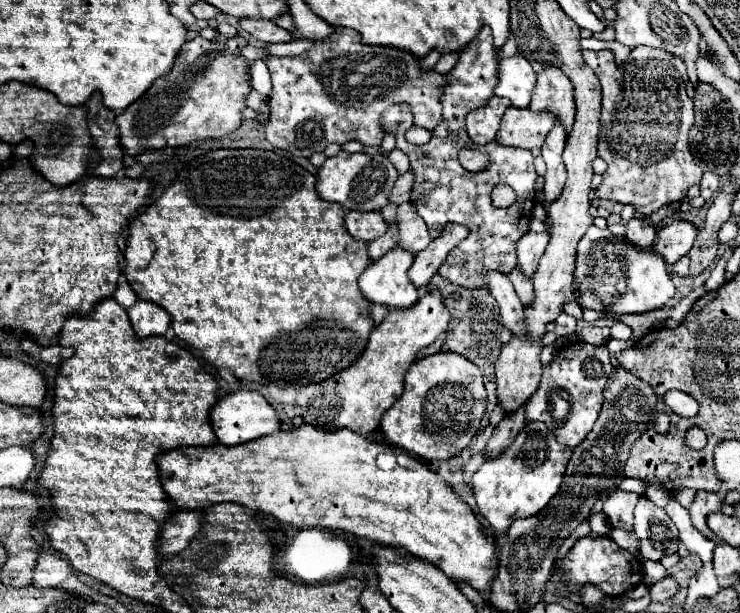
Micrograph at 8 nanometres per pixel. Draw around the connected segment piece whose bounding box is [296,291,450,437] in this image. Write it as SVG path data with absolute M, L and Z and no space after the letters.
M428 291L416 305L412 305L412 309L390 311L386 315L386 319L370 333L368 345L354 365L344 369L344 373L336 373L336 377L332 377L328 381L296 389L296 405L300 407L300 417L304 419L304 423L316 425L320 429L344 429L344 427L348 427L354 433L370 437L380 427L380 417L384 415L384 411L388 411L390 405L396 403L398 397L402 395L404 375L406 375L408 367L414 363L418 351L428 347L430 343L434 343L436 337L446 331L448 321L450 321L450 313L442 303L440 291Z

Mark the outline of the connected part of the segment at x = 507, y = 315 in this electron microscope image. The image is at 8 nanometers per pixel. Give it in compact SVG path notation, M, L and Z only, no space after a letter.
M488 271L488 289L492 297L496 299L502 315L502 325L516 337L524 337L524 307L514 291L514 285L504 273L498 271Z

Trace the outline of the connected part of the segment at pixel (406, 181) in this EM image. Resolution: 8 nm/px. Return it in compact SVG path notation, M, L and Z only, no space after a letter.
M410 171L404 173L404 175L400 175L398 181L396 181L396 185L394 185L394 189L392 189L392 193L390 193L390 199L388 199L388 201L394 203L394 205L400 205L400 203L404 203L404 201L410 201L412 181L414 181L414 177L412 177Z

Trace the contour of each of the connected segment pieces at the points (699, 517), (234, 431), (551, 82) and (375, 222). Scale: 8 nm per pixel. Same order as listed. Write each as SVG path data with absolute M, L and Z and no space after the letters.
M698 491L698 495L696 495L692 507L688 509L688 511L690 511L690 517L692 517L692 523L696 525L696 529L700 529L700 533L704 533L704 537L712 539L714 543L718 543L720 539L708 529L706 517L708 517L710 513L720 511L722 499L724 499L724 493L706 493L706 491Z
M246 389L220 397L210 411L210 425L218 443L224 443L224 445L242 445L262 435L280 431L280 419L272 409L272 405L258 391L246 391Z
M544 67L538 73L538 83L530 103L532 111L548 111L560 121L566 129L566 135L572 133L574 123L574 99L572 99L572 83L568 77L556 67Z
M352 211L346 215L346 227L354 239L364 241L364 243L374 241L376 237L384 235L388 229L386 221L382 219L378 211L370 211L370 213Z

